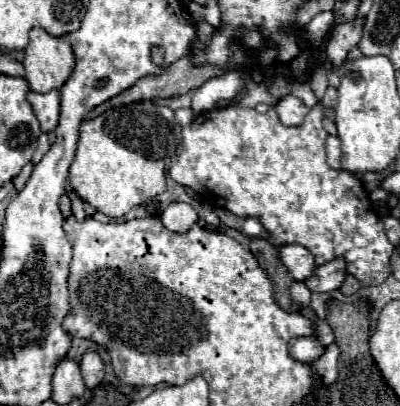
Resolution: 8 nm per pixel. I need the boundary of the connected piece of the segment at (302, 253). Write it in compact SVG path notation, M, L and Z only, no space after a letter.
M285 245L279 249L279 255L281 255L281 261L285 263L285 267L289 269L289 273L293 275L295 281L305 281L305 279L311 279L315 275L317 263L305 247Z

